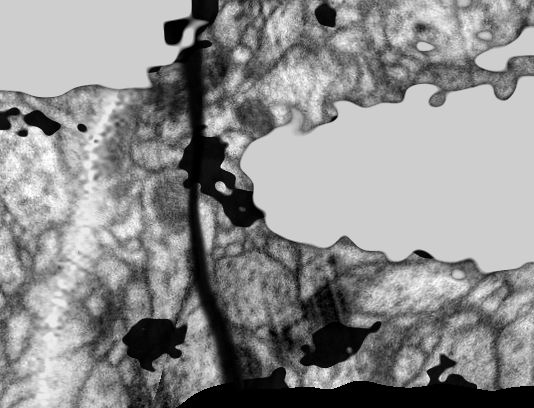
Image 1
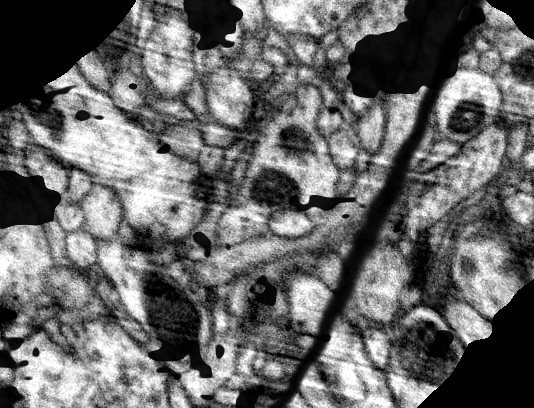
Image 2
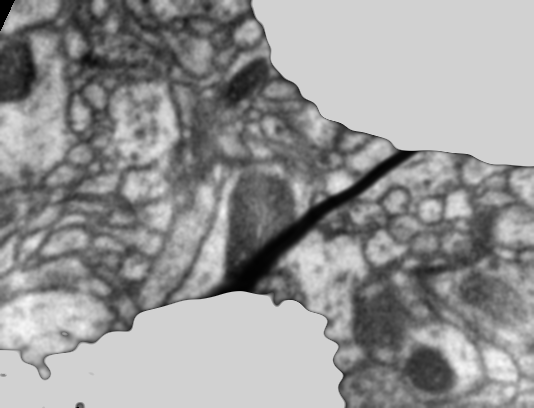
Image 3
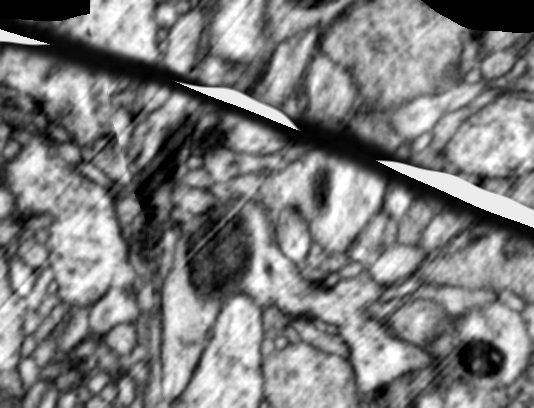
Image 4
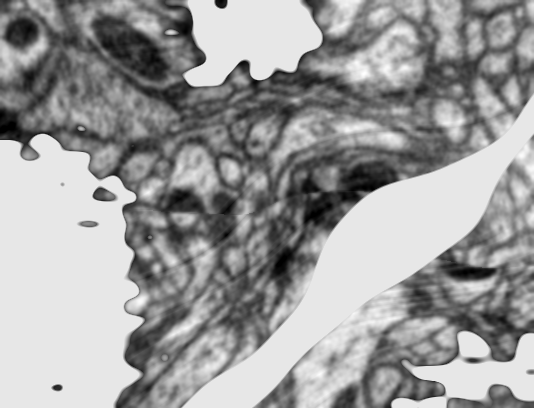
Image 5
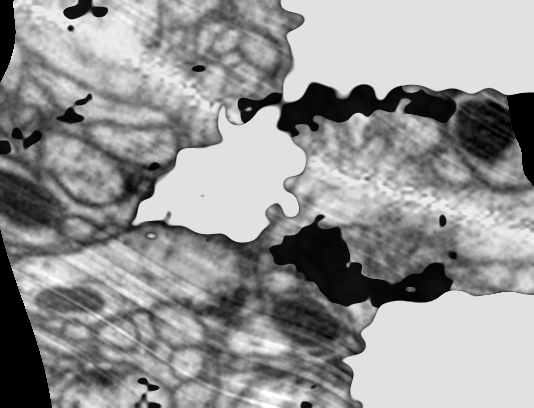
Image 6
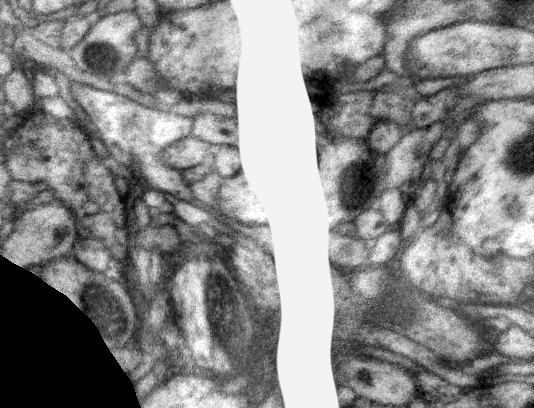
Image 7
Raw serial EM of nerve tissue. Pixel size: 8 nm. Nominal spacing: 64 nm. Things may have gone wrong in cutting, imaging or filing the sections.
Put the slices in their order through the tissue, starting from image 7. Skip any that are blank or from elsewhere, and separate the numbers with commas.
7, 5, 6, 2, 1, 4, 3

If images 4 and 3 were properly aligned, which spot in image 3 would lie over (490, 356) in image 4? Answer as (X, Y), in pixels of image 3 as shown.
(445, 378)

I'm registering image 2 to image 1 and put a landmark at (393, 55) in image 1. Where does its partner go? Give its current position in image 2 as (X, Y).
(323, 38)

